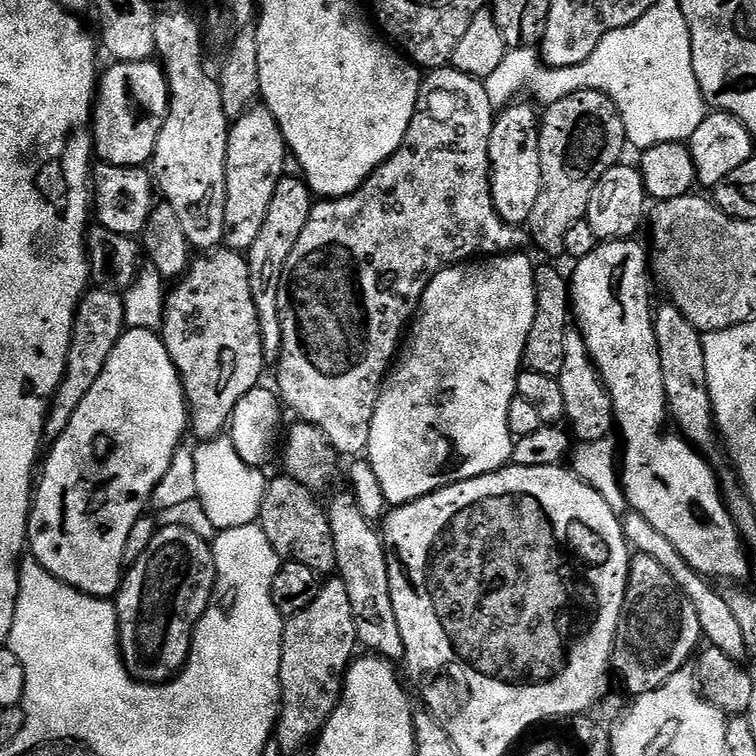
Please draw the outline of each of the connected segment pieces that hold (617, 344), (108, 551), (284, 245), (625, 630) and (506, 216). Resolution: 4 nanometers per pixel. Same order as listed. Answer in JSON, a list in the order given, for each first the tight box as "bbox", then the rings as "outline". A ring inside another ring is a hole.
[{"bbox":[570,238,750,582],"outline":[[[629,238],[626,240],[610,240],[607,242],[597,243],[596,248],[590,254],[586,254],[586,258],[575,261],[576,268],[570,272],[570,312],[574,317],[575,327],[579,328],[581,335],[584,336],[584,342],[588,347],[588,354],[592,357],[592,363],[598,373],[599,379],[608,390],[608,396],[612,400],[612,408],[616,411],[616,424],[618,432],[624,435],[624,444],[622,440],[622,483],[624,486],[624,496],[628,500],[628,507],[633,512],[642,514],[642,518],[646,518],[646,522],[650,522],[650,526],[654,526],[654,530],[659,530],[662,534],[666,534],[666,538],[670,538],[670,542],[674,545],[674,550],[678,550],[678,554],[682,554],[682,558],[686,558],[686,562],[690,562],[690,566],[694,566],[696,572],[700,572],[706,578],[717,576],[720,580],[728,580],[724,582],[744,582],[748,576],[748,563],[750,557],[745,549],[744,542],[740,538],[740,532],[736,529],[736,523],[732,520],[732,515],[728,513],[728,507],[724,505],[722,495],[722,484],[712,473],[712,468],[703,460],[701,453],[697,451],[693,445],[689,444],[683,436],[664,432],[664,419],[669,419],[668,395],[666,394],[666,386],[662,382],[662,362],[658,358],[658,342],[654,334],[654,303],[652,304],[652,296],[648,293],[648,280],[650,284],[650,256],[644,248],[639,244],[639,239]]]},{"bbox":[27,328,190,597],"outline":[[[128,328],[118,338],[114,350],[110,350],[110,358],[106,358],[106,366],[102,366],[102,374],[98,374],[98,382],[94,382],[94,386],[90,386],[90,394],[86,394],[86,398],[82,398],[78,410],[74,410],[64,433],[51,441],[52,453],[49,454],[48,461],[46,461],[47,456],[43,461],[44,477],[41,480],[39,477],[38,483],[35,485],[32,513],[28,516],[27,547],[30,549],[31,559],[36,560],[46,571],[54,574],[54,578],[66,582],[74,590],[85,592],[88,596],[115,597],[116,593],[120,591],[122,577],[126,571],[124,563],[126,538],[130,538],[130,530],[134,530],[134,522],[138,522],[140,517],[149,511],[154,490],[158,486],[158,482],[162,482],[162,478],[166,478],[166,470],[170,470],[170,462],[178,448],[181,447],[184,432],[186,436],[189,424],[190,413],[184,396],[184,385],[166,350],[163,339],[156,332],[150,330]]]},{"bbox":[246,174,314,362],"outline":[[[285,174],[274,186],[274,198],[270,198],[270,210],[262,222],[262,230],[254,246],[250,246],[246,259],[250,266],[250,291],[254,294],[254,310],[258,310],[258,330],[262,336],[262,350],[265,361],[276,362],[282,350],[282,318],[278,310],[278,294],[282,286],[282,274],[286,270],[286,258],[294,251],[302,230],[312,213],[314,193],[299,175]]]},{"bbox":[611,555,701,697],"outline":[[[633,555],[628,561],[628,589],[612,647],[611,671],[615,679],[616,676],[620,679],[620,684],[629,692],[629,697],[650,694],[674,674],[685,671],[687,664],[684,663],[697,655],[701,644],[698,613],[694,611],[694,606],[690,606],[690,598],[686,598],[683,588],[674,582],[674,578],[670,578],[670,574],[666,574],[666,570],[662,570],[662,566],[658,566],[658,562],[654,562],[654,558]]]},{"bbox":[488,102,542,225],"outline":[[[513,102],[495,117],[488,157],[490,158],[490,186],[494,210],[507,224],[527,225],[530,213],[534,210],[534,202],[538,202],[538,190],[542,182],[542,166],[540,165],[540,116],[531,103]]]}]

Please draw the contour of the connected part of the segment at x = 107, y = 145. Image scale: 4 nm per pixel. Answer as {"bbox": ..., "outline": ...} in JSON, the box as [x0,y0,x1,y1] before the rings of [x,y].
{"bbox":[92,60,168,168],"outline":[[[152,60],[142,62],[116,62],[108,73],[101,75],[96,89],[96,99],[92,110],[92,147],[97,161],[113,164],[114,166],[126,166],[127,168],[139,168],[147,165],[152,159],[158,134],[166,122],[168,113],[168,80],[164,76],[163,67]]]}

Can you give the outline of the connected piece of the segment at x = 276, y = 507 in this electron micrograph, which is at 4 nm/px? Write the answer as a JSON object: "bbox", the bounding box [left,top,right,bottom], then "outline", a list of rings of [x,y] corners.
{"bbox":[260,474,336,578],"outline":[[[279,474],[267,481],[265,496],[262,498],[260,529],[270,538],[270,546],[280,556],[281,561],[293,560],[310,566],[317,576],[328,578],[336,572],[336,555],[334,554],[334,534],[330,530],[328,514],[323,503],[316,501],[317,493],[302,486],[290,475]]]}

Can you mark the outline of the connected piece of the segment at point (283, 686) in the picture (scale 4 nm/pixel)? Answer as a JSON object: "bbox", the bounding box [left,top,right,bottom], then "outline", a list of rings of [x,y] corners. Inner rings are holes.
{"bbox":[274,578,357,753],"outline":[[[339,578],[321,583],[314,602],[287,617],[280,663],[280,715],[274,729],[281,753],[300,752],[319,737],[328,715],[340,702],[344,674],[357,655],[356,648],[354,606],[350,606],[346,582]]]}

